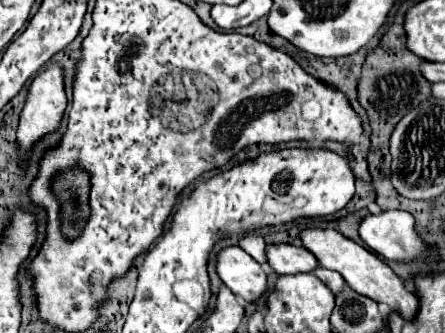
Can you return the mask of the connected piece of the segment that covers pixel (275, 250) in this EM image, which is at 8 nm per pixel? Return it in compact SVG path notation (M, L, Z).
M268 244L266 262L276 274L312 272L318 266L316 258L308 250L292 246L292 244Z

